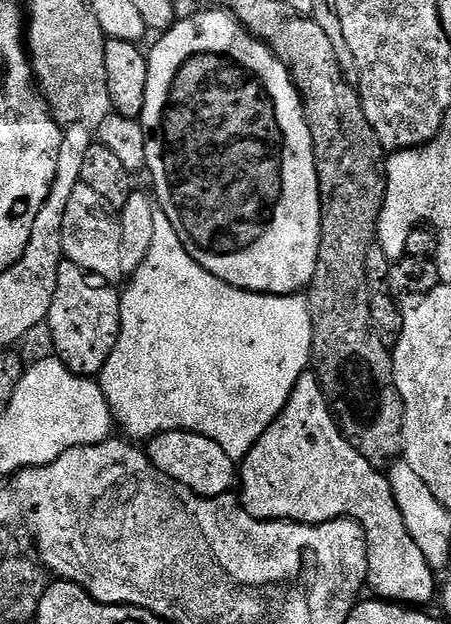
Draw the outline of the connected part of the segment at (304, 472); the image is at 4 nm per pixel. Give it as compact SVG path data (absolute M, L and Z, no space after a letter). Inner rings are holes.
M307 369L299 377L276 421L264 429L256 445L252 445L245 459L241 460L240 487L241 483L240 502L253 519L287 523L331 523L334 519L351 519L360 524L368 549L366 582L377 598L403 605L426 605L422 603L428 602L433 595L435 598L435 568L424 561L424 553L420 553L416 541L412 541L412 533L408 533L408 525L404 525L404 517L400 517L389 478L367 459L360 457L358 450L342 436L313 370Z

